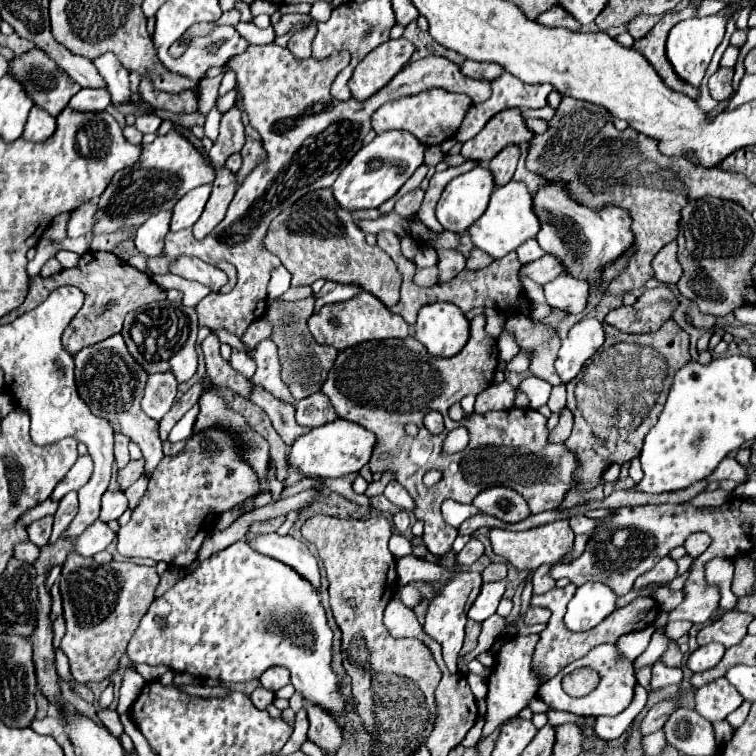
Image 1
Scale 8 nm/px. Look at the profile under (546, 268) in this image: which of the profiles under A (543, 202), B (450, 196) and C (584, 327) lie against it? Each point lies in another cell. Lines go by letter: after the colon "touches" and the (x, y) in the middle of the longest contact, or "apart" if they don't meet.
A: touches (560, 261)
B: apart
C: apart

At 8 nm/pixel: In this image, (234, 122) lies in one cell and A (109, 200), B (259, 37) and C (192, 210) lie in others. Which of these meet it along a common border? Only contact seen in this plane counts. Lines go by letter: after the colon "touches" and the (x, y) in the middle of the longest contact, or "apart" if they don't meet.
A: touches (211, 165)
B: apart
C: apart

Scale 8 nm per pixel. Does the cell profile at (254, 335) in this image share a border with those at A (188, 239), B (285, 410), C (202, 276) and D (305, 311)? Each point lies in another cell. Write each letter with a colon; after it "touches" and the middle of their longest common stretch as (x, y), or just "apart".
A: touches (250, 324)
B: apart
C: apart
D: touches (271, 324)

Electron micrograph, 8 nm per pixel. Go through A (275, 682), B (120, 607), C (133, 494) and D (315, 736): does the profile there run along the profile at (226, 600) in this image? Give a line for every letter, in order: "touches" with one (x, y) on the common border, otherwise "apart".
A: touches (274, 666)
B: touches (138, 625)
C: apart
D: touches (327, 712)

